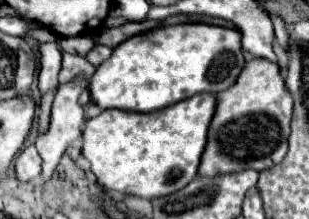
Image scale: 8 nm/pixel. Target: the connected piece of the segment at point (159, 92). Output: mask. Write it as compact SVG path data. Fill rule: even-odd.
M174 24L162 26L156 30L148 30L144 34L132 36L118 44L112 56L102 62L90 78L90 98L102 110L118 108L126 112L156 112L180 100L186 100L194 94L202 92L222 92L230 84L234 84L236 76L246 64L246 54L240 46L238 30L224 28L224 26L210 26L210 24Z

